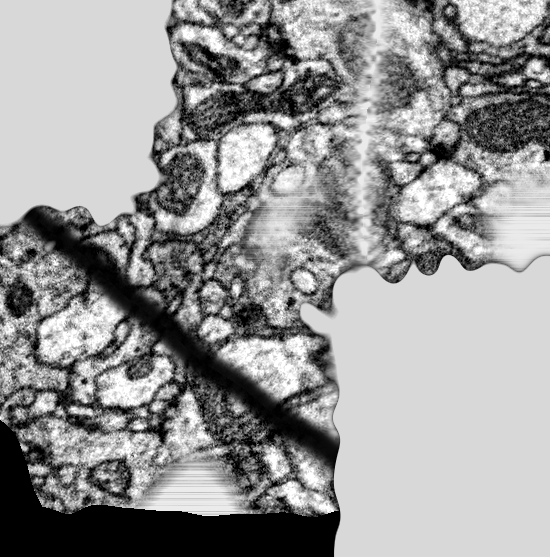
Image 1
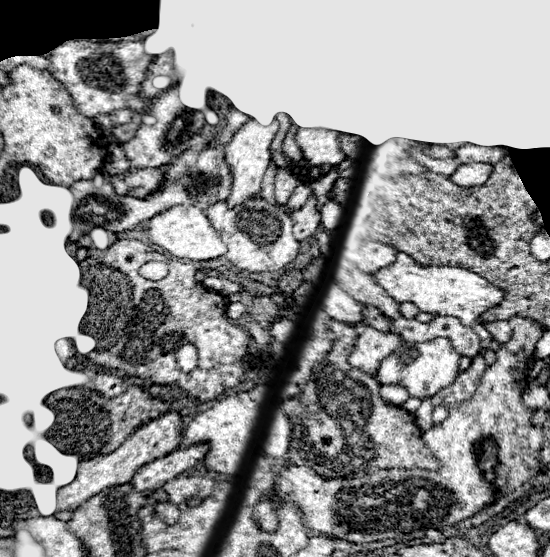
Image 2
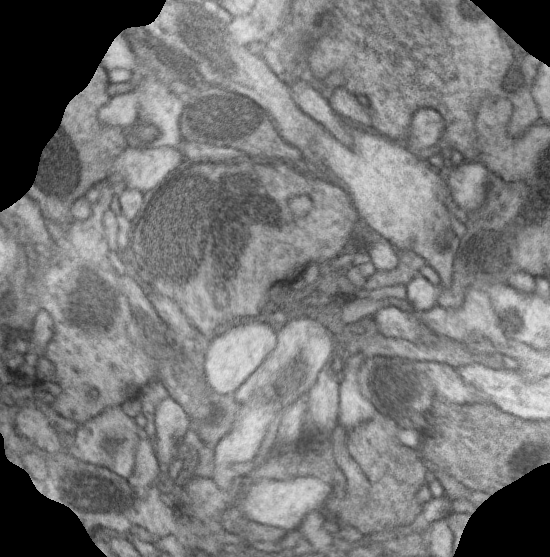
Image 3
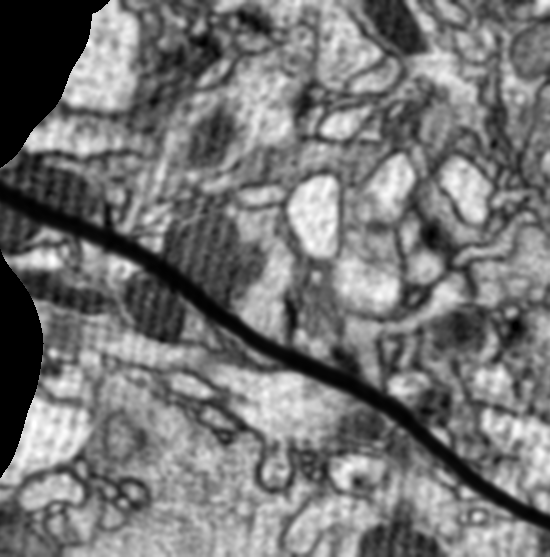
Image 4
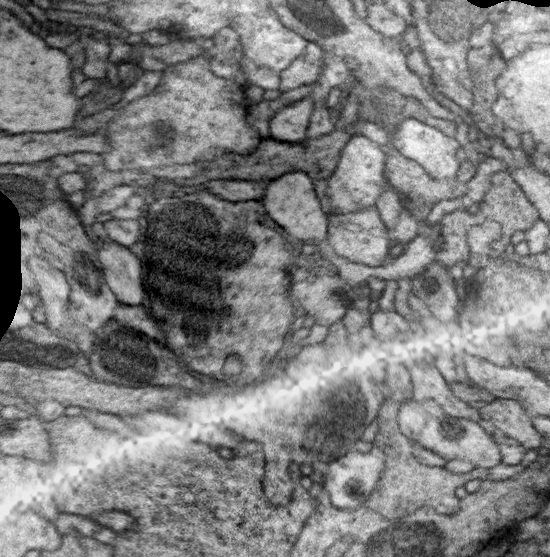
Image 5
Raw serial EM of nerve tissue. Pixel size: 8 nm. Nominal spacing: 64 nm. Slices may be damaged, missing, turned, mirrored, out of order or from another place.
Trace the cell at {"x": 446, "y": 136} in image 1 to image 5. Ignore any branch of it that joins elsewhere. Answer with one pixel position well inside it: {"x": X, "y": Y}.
{"x": 70, "y": 183}

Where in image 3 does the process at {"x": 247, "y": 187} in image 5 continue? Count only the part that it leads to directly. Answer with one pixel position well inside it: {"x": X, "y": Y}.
{"x": 171, "y": 313}

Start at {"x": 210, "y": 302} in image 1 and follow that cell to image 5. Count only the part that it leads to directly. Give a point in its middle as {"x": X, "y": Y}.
{"x": 318, "y": 334}

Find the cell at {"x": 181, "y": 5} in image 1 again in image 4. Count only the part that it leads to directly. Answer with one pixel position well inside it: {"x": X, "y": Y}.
{"x": 379, "y": 82}

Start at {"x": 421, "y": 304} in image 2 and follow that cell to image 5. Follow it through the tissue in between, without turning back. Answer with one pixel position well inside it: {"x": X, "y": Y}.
{"x": 541, "y": 400}

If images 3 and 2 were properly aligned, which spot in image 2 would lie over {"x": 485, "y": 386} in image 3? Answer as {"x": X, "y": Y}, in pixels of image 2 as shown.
{"x": 409, "y": 279}

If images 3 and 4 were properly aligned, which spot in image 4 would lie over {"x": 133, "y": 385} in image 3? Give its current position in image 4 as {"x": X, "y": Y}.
{"x": 294, "y": 111}

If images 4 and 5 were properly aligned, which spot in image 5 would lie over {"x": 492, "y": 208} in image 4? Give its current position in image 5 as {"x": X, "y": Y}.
{"x": 459, "y": 161}

